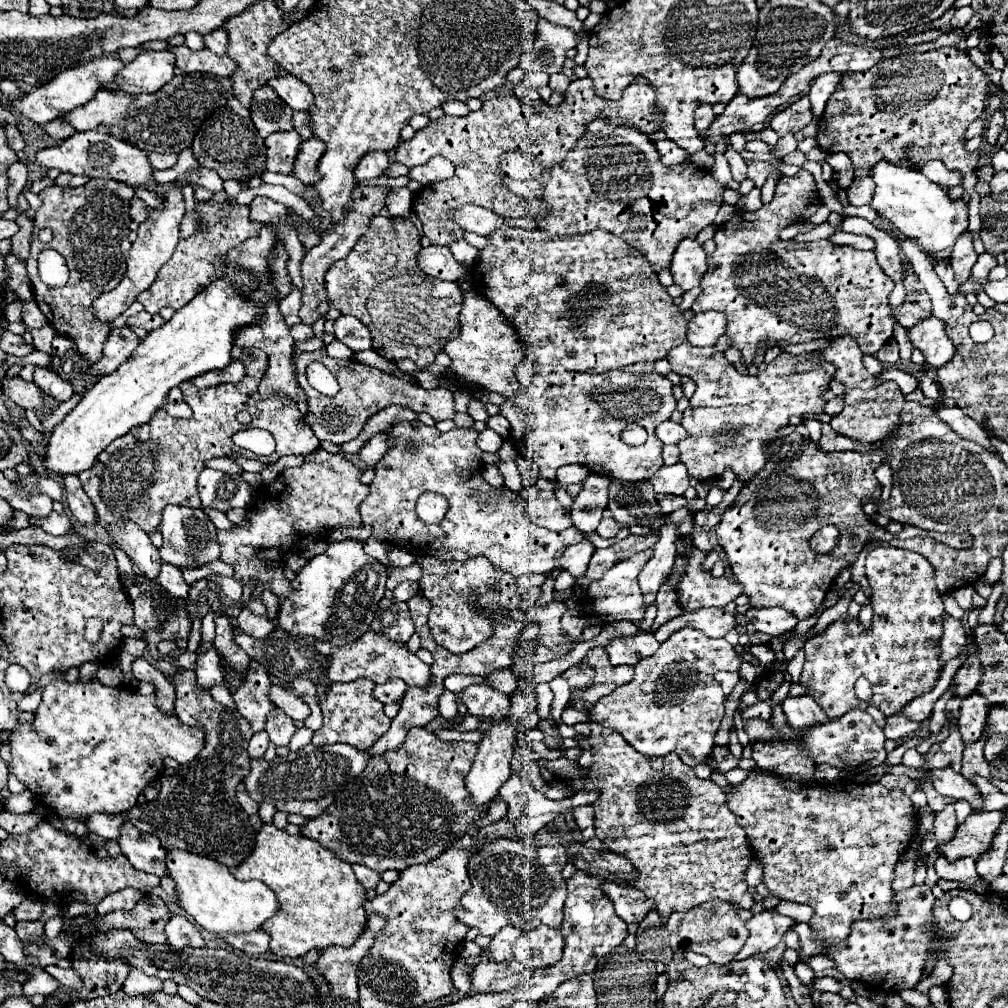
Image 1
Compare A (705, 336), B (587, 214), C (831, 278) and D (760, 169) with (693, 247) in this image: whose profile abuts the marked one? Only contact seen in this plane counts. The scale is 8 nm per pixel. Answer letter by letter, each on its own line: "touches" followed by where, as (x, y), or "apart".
A: apart
B: touches (676, 247)
C: touches (705, 272)
D: apart

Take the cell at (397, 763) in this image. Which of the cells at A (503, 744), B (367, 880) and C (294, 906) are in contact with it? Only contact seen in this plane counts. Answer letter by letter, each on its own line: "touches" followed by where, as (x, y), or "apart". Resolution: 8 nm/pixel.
A: touches (467, 774)
B: touches (366, 866)
C: touches (326, 848)

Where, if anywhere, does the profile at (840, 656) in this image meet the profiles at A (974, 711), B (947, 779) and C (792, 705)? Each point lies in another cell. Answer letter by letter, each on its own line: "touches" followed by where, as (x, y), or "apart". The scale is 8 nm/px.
A: apart
B: apart
C: touches (817, 704)

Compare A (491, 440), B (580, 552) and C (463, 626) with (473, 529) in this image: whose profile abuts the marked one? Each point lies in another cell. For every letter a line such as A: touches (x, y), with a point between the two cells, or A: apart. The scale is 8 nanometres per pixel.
A: touches (478, 445)
B: touches (576, 542)
C: touches (469, 558)

